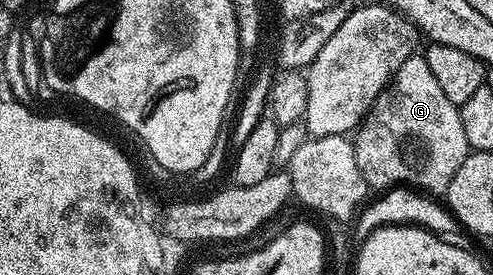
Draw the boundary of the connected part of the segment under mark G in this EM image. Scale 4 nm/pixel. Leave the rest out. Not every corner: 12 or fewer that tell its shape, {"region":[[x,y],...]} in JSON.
{"region":[[423,54],[352,137],[371,190],[445,194],[472,150]]}

